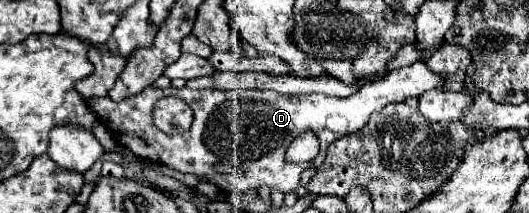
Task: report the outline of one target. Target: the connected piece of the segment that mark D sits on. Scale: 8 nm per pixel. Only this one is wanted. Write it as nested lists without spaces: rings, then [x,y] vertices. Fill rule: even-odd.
[[[422,60],[414,62],[412,66],[404,66],[402,70],[392,70],[384,78],[360,86],[352,96],[336,98],[326,94],[278,94],[274,90],[238,90],[238,96],[242,100],[242,120],[232,120],[226,116],[228,112],[216,112],[216,110],[228,110],[222,108],[222,96],[224,92],[216,90],[190,90],[190,88],[146,88],[140,94],[126,98],[122,102],[110,102],[110,98],[98,98],[90,102],[90,108],[96,112],[96,116],[112,130],[114,140],[130,148],[134,154],[138,154],[144,160],[160,162],[170,168],[176,168],[178,172],[196,174],[212,184],[216,184],[222,192],[246,192],[252,188],[268,186],[278,188],[282,192],[294,192],[300,186],[300,172],[304,168],[318,168],[326,158],[326,148],[362,126],[366,126],[372,112],[382,110],[382,106],[390,102],[404,102],[408,96],[420,96],[426,90],[442,86],[442,78],[438,74],[432,74]],[[174,96],[184,100],[192,112],[194,122],[190,130],[182,134],[164,134],[154,124],[154,104],[160,98]],[[242,122],[242,128],[214,128],[216,124],[234,124]],[[304,132],[314,132],[320,140],[320,152],[314,160],[302,164],[302,162],[290,162],[286,160],[286,148]],[[216,162],[240,168],[240,176],[228,176],[228,174],[216,174],[212,166]]]

